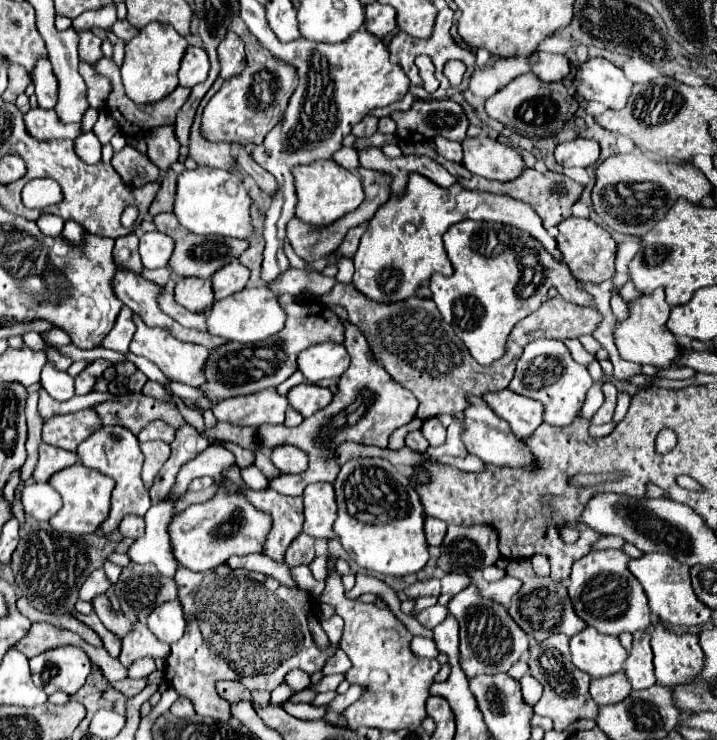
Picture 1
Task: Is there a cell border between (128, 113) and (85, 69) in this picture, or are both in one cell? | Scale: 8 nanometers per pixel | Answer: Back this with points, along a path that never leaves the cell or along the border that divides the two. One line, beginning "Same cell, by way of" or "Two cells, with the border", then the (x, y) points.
Two cells, with the border (93, 65), (94, 70), (99, 75), (105, 76), (110, 81), (111, 84), (111, 92), (108, 96), (108, 99), (104, 103), (104, 107)

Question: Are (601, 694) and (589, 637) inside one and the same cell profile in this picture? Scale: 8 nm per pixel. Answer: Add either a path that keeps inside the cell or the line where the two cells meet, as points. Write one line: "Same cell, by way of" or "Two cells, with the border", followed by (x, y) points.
Two cells, with the border (591, 679), (603, 678), (604, 676), (611, 676), (612, 674), (616, 674), (616, 672), (624, 671)

